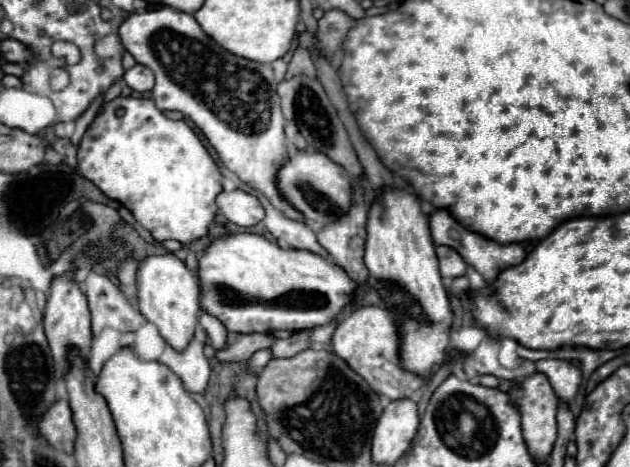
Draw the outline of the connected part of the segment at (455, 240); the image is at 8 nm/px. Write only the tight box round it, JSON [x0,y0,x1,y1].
[429,209,525,285]

